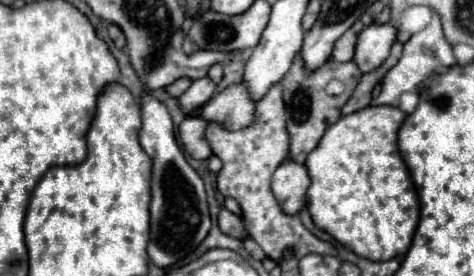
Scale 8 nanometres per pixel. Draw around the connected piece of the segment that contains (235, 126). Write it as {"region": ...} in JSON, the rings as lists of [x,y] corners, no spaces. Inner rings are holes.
{"region":[[[243,81],[233,83],[201,107],[201,117],[205,121],[217,121],[229,131],[239,131],[255,123],[255,99],[247,95]]]}

